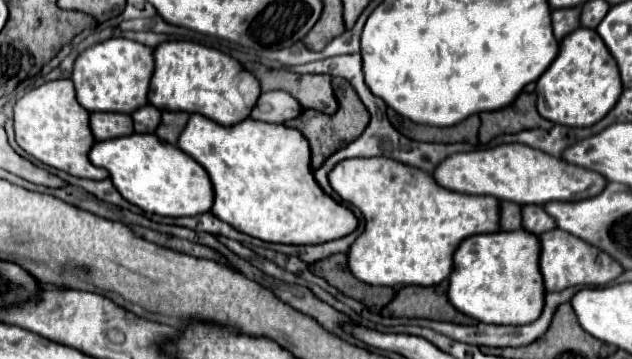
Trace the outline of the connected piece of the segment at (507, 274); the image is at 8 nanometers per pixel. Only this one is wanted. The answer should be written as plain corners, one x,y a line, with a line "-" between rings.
521,229
515,233
485,233
467,237
453,257
453,273
449,277
449,301
465,315
495,325
527,325
541,315
545,305
545,289
541,289
541,273
537,273
537,235

